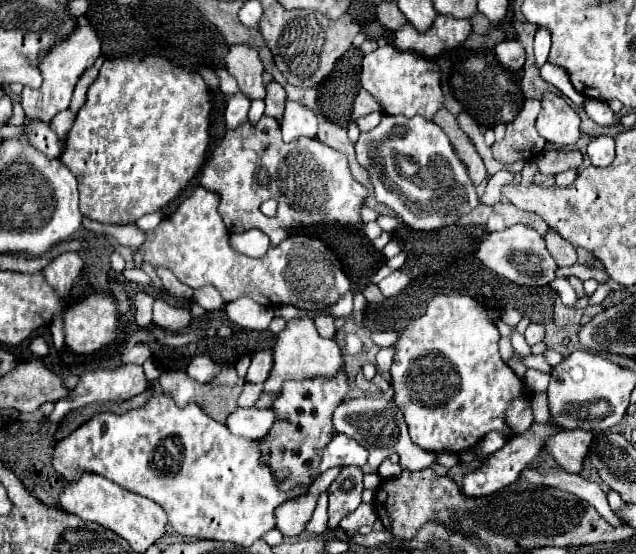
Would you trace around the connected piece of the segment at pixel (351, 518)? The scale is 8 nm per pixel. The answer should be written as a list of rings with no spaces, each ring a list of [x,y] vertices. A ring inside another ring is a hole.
[[[360,505],[356,511],[352,511],[348,517],[342,519],[340,527],[342,527],[346,533],[354,533],[354,531],[358,531],[362,525],[372,527],[376,519],[378,519],[378,517],[376,517],[372,505]]]

